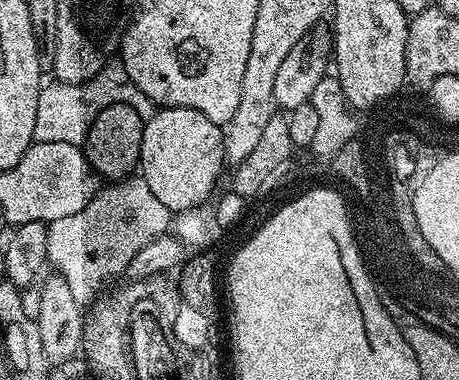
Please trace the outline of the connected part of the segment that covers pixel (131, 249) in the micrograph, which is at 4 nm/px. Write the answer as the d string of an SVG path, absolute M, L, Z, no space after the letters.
M122 179L108 187L102 188L83 211L48 222L48 264L57 268L56 276L67 279L71 295L83 307L98 296L97 288L104 281L111 280L116 273L124 274L135 254L162 236L171 225L169 209L159 203L145 181Z

